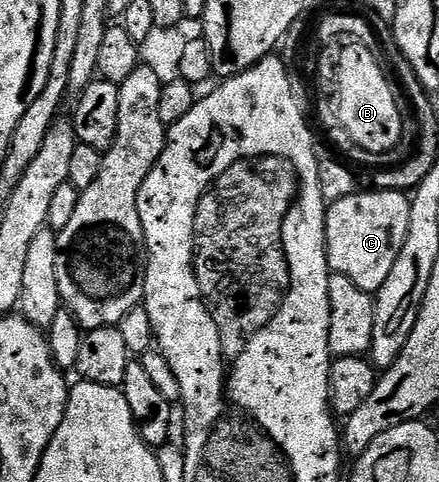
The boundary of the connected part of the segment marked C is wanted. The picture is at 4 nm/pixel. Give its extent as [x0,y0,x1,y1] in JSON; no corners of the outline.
[326,191,410,295]

